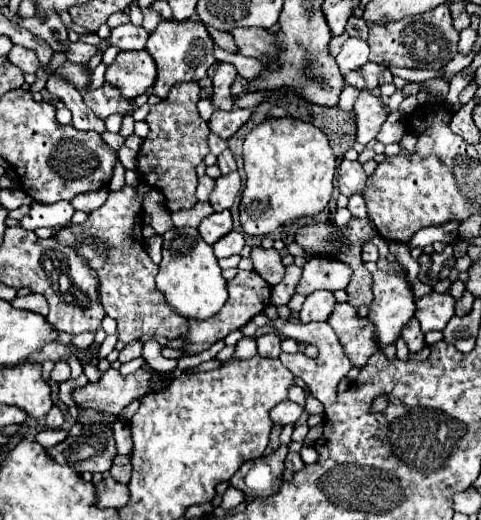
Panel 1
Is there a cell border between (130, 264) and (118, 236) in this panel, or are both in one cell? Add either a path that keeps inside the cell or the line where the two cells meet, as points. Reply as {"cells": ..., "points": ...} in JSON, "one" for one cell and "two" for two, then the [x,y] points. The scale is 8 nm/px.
{"cells":"one","points":[[125,251]]}

